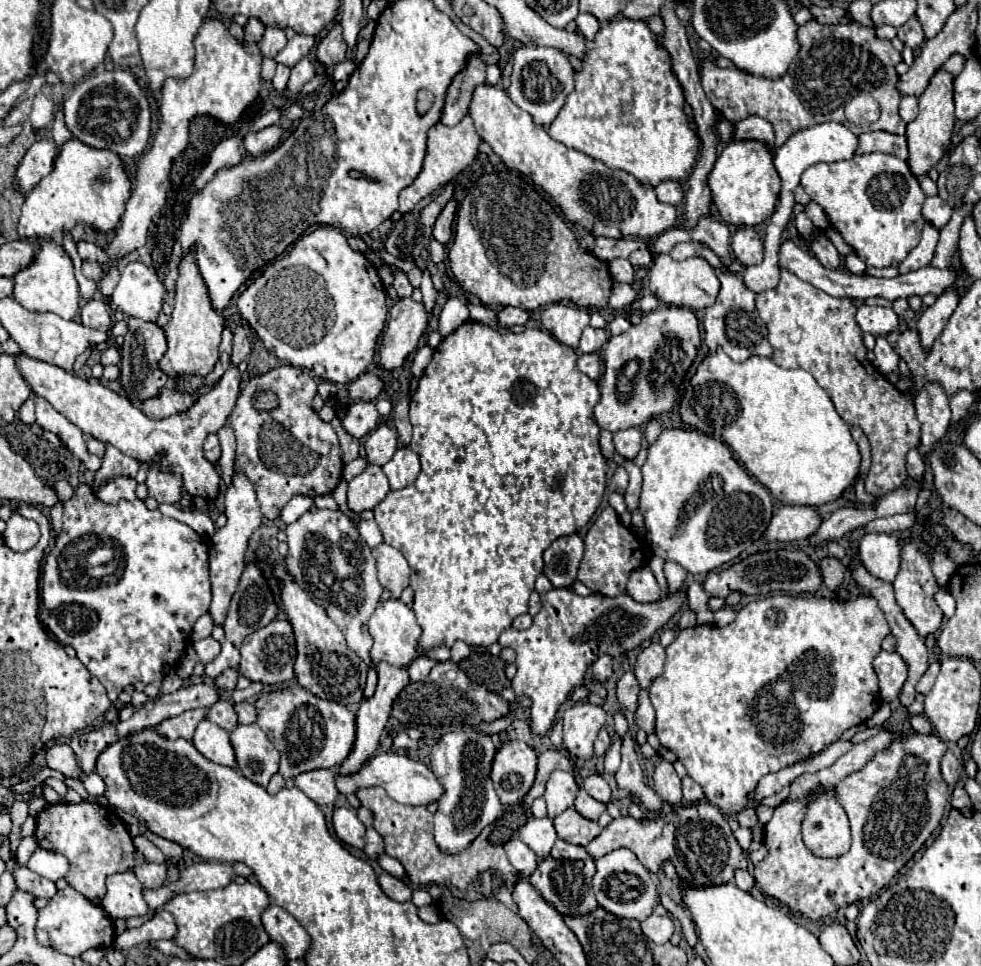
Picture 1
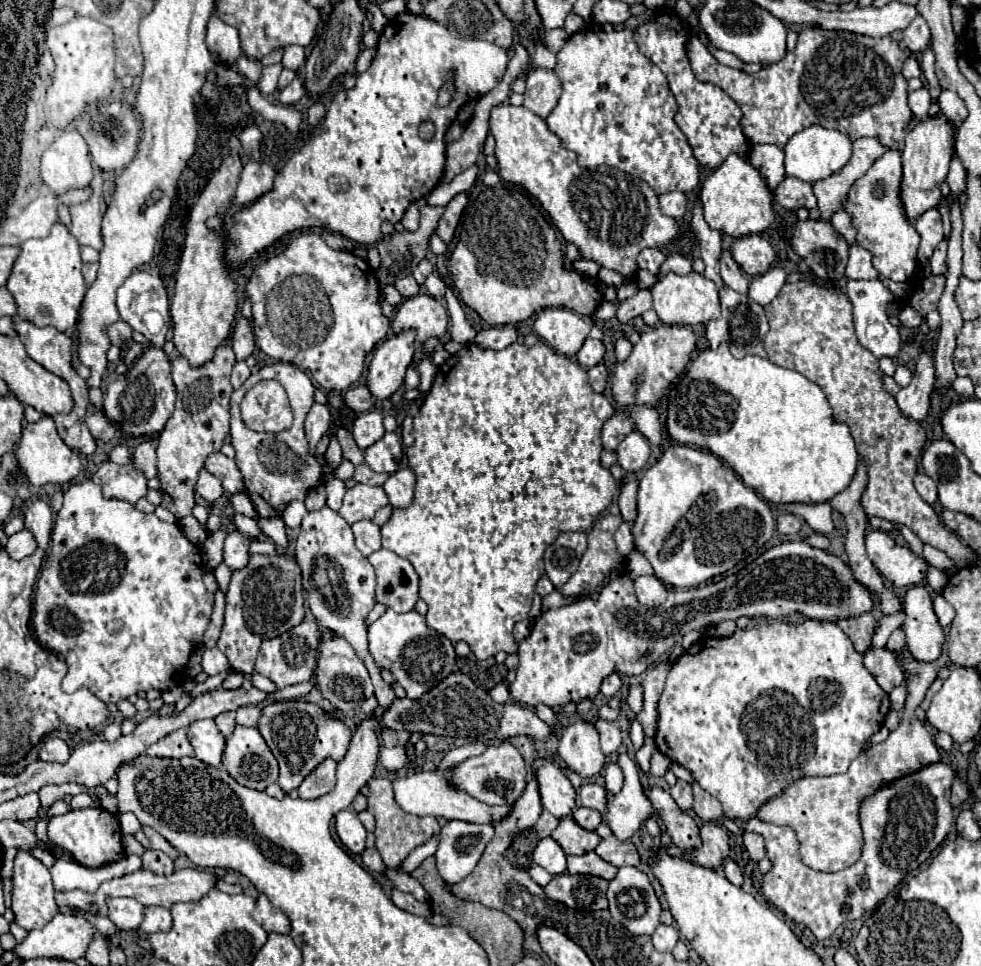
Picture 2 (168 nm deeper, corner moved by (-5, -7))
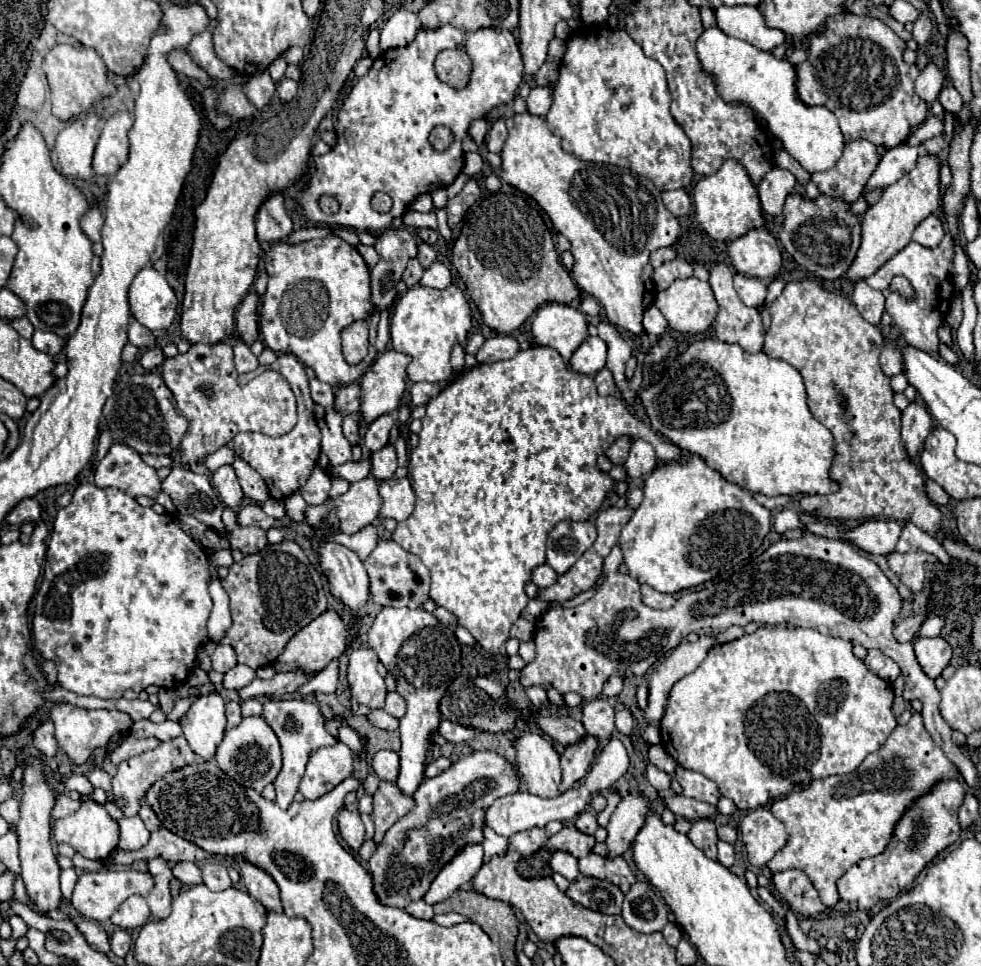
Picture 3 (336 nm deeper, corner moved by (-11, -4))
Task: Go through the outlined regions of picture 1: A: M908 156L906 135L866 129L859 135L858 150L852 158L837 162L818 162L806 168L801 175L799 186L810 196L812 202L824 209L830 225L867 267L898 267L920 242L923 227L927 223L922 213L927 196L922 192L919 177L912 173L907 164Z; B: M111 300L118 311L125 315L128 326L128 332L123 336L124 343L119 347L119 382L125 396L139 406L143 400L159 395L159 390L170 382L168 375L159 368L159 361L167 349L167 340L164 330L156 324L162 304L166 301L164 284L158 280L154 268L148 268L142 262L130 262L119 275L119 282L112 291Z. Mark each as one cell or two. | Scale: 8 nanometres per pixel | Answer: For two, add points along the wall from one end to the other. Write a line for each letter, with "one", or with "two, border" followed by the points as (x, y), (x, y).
A: two, border (857, 153), (881, 151), (906, 161)
B: two, border (126, 318), (132, 316), (155, 321)

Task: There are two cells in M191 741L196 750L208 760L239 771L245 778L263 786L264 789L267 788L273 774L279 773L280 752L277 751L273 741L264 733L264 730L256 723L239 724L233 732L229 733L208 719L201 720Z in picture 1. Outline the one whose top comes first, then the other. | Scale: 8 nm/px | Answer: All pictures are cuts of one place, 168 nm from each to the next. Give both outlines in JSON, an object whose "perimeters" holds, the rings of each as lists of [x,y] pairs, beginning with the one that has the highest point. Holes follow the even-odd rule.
{"perimeters":[[[[208,719],[201,720],[191,741],[196,750],[208,760],[239,771],[230,733],[225,732],[224,728],[220,728],[218,724],[214,724]]],[[[256,723],[239,724],[230,740],[239,773],[266,789],[273,774],[279,773],[281,755],[273,741]]]]}

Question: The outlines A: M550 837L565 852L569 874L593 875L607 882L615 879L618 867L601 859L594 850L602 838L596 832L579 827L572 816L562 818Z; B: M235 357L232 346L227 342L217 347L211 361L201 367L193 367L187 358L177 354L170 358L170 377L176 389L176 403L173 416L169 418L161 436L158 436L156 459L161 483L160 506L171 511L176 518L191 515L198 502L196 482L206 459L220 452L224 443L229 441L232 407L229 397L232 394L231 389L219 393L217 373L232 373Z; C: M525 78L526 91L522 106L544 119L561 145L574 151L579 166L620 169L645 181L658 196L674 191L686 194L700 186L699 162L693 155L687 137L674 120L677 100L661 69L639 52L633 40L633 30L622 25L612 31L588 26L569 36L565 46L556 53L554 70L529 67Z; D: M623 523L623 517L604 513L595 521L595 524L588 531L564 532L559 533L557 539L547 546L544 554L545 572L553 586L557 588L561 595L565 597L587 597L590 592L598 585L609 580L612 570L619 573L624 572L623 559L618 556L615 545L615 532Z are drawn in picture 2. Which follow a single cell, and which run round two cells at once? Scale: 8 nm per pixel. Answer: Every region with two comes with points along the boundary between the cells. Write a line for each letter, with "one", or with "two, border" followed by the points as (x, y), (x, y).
A: two, border (594, 850), (589, 850), (582, 854), (569, 854), (567, 856)
B: one
C: two, border (554, 70), (553, 72), (559, 80), (561, 90), (556, 104), (544, 120)
D: two, border (587, 533), (586, 549), (580, 557), (576, 569), (559, 589)

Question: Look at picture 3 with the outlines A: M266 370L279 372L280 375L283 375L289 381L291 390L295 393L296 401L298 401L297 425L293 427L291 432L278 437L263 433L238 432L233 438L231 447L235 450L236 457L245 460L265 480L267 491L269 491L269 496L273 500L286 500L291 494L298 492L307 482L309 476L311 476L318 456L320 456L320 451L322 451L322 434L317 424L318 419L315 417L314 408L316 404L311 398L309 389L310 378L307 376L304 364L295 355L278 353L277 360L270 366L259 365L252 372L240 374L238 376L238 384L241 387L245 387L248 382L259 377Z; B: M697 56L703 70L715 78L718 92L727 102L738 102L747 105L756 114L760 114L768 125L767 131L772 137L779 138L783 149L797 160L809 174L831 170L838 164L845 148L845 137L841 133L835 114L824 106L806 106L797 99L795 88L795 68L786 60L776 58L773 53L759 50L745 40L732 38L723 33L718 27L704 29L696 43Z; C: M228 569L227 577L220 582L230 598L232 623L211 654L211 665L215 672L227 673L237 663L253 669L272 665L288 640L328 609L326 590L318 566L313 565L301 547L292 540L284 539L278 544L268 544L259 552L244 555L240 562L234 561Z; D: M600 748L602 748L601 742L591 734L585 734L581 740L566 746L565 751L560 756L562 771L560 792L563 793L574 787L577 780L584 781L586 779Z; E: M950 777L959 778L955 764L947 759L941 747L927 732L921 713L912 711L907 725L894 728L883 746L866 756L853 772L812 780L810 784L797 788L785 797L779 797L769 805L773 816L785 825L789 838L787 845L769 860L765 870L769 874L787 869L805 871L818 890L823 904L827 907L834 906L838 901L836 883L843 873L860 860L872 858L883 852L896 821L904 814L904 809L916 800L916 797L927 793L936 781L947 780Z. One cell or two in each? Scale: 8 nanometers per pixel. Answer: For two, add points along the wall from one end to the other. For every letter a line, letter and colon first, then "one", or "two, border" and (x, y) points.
A: one
B: one
C: two, border (217, 643), (228, 645), (234, 651), (238, 662)
D: one
E: one

